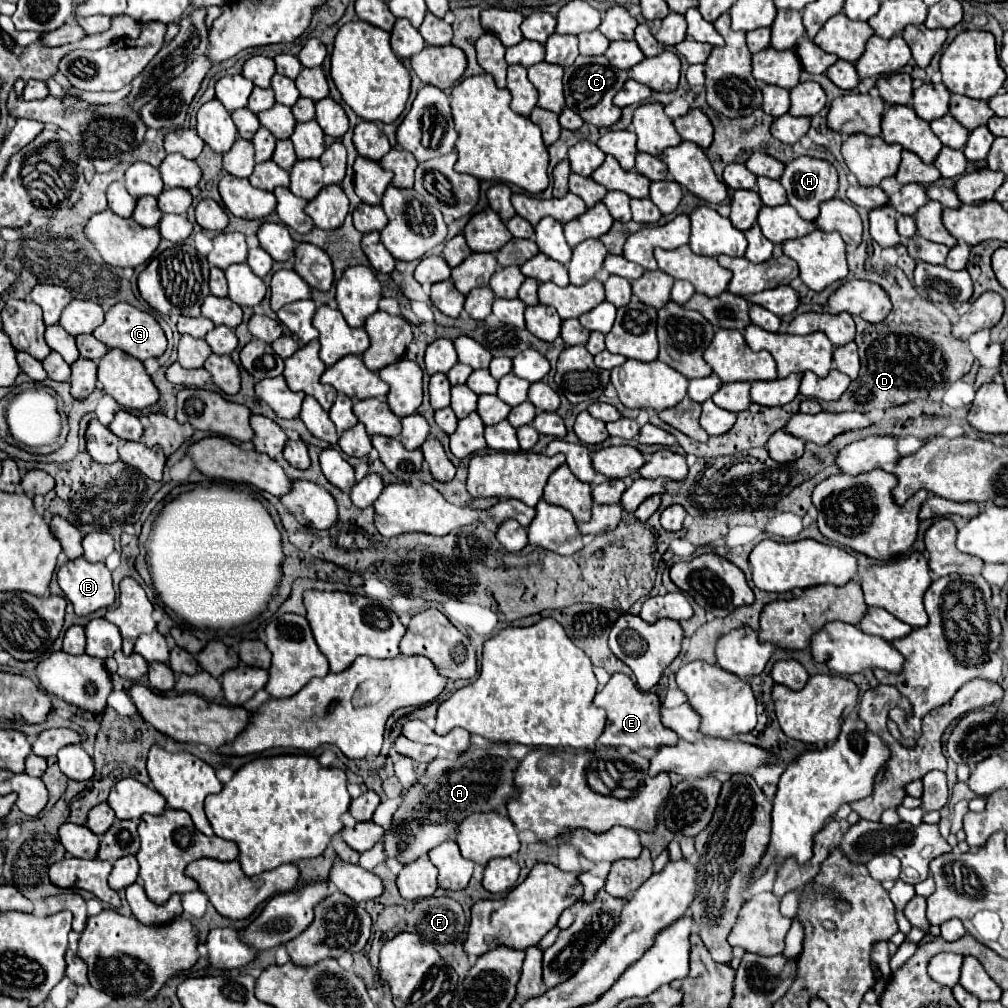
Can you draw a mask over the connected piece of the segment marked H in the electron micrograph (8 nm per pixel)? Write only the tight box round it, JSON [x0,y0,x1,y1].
[780,155,838,221]

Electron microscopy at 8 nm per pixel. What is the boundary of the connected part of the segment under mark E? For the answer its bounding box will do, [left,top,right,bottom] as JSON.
[594,673,678,751]

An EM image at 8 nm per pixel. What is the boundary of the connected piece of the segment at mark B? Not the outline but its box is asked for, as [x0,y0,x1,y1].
[58,557,116,615]

